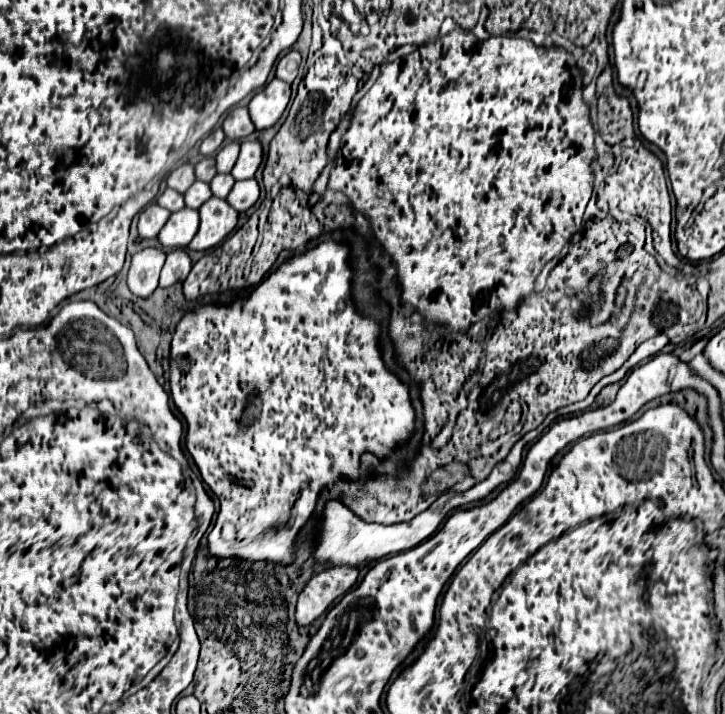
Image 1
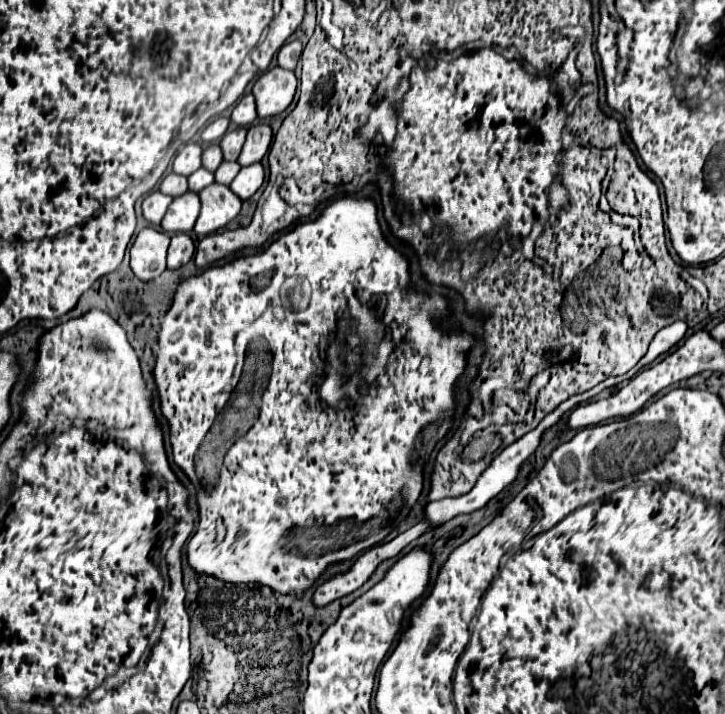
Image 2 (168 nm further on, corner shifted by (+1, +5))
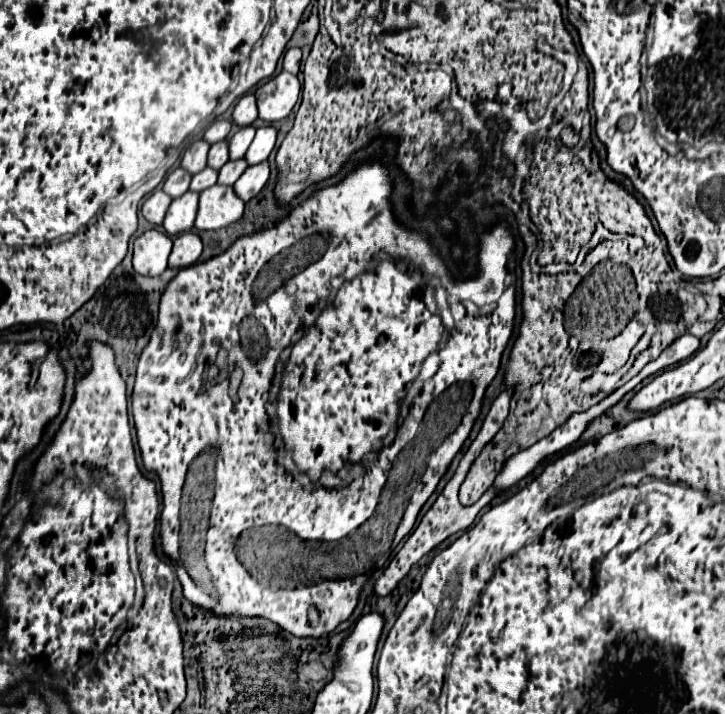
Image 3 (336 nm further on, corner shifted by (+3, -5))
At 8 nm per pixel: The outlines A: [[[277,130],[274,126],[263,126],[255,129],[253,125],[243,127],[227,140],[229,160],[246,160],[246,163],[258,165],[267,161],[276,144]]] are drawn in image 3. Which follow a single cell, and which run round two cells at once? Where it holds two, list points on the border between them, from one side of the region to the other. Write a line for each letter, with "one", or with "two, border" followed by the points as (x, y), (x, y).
A: two, border (257, 129), (250, 143), (243, 157)

